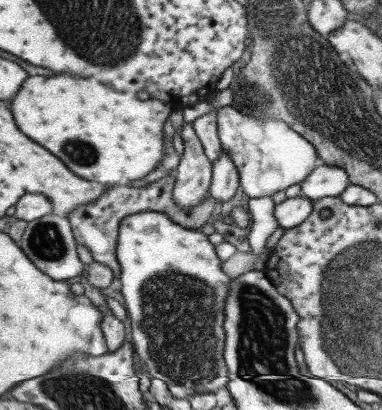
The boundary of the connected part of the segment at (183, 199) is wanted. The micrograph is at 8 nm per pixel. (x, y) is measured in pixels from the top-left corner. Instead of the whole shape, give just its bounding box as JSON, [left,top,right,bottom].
[171,122,212,208]

